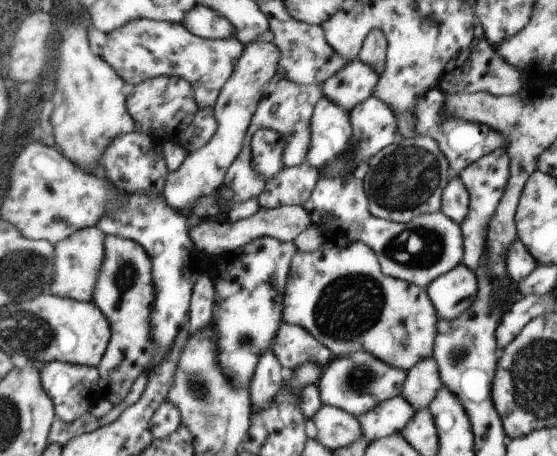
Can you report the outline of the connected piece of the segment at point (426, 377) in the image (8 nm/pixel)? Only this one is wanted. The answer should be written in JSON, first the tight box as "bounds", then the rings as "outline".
{"bounds":[401,356,441,410],"outline":[[[429,356],[429,358],[419,360],[415,366],[407,370],[407,380],[405,380],[401,396],[407,402],[411,402],[415,410],[421,410],[429,406],[439,386],[441,382],[439,382],[439,372],[437,372],[437,362],[433,360],[433,356]]]}

